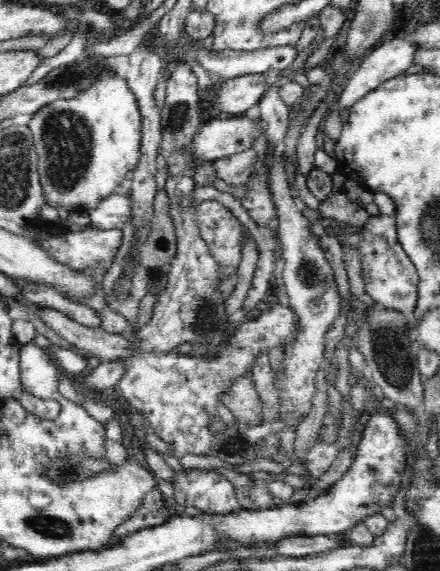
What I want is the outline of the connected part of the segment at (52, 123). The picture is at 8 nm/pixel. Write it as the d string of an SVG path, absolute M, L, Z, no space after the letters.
M105 73L101 78L89 87L88 91L82 92L74 99L59 99L51 104L48 104L44 109L39 110L37 114L33 115L31 122L27 125L33 132L35 140L35 149L37 149L38 158L38 176L40 177L40 184L44 193L45 203L53 208L65 208L70 212L88 212L88 214L101 205L103 200L107 200L113 196L117 188L126 180L127 174L131 171L137 170L139 160L141 160L141 140L142 140L142 118L139 111L139 105L135 95L129 90L127 81L119 78L115 73Z

